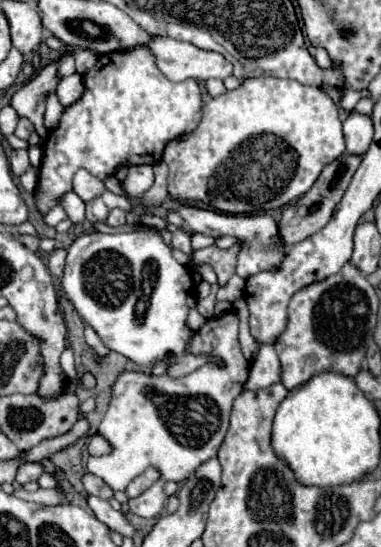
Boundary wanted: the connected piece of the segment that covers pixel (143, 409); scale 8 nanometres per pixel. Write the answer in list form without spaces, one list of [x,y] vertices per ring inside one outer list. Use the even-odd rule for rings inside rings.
[[[228,313],[220,319],[208,319],[208,323],[200,331],[196,331],[192,343],[194,343],[196,355],[206,353],[212,357],[220,357],[222,365],[206,363],[204,367],[200,367],[194,373],[180,377],[180,379],[172,379],[168,375],[154,377],[154,375],[136,373],[136,371],[124,371],[112,389],[110,407],[108,407],[102,423],[98,425],[98,435],[102,435],[110,443],[112,453],[88,459],[86,469],[90,473],[102,477],[114,491],[124,491],[126,485],[136,475],[144,473],[148,467],[156,467],[162,473],[162,477],[152,485],[152,489],[148,489],[148,493],[140,495],[140,511],[134,511],[136,515],[146,517],[146,519],[160,517],[160,513],[164,509],[164,481],[182,483],[196,471],[198,465],[202,465],[210,457],[216,457],[216,453],[226,437],[226,431],[228,431],[232,401],[244,389],[244,379],[248,379],[248,361],[244,359],[240,343],[238,343],[236,313]]]

